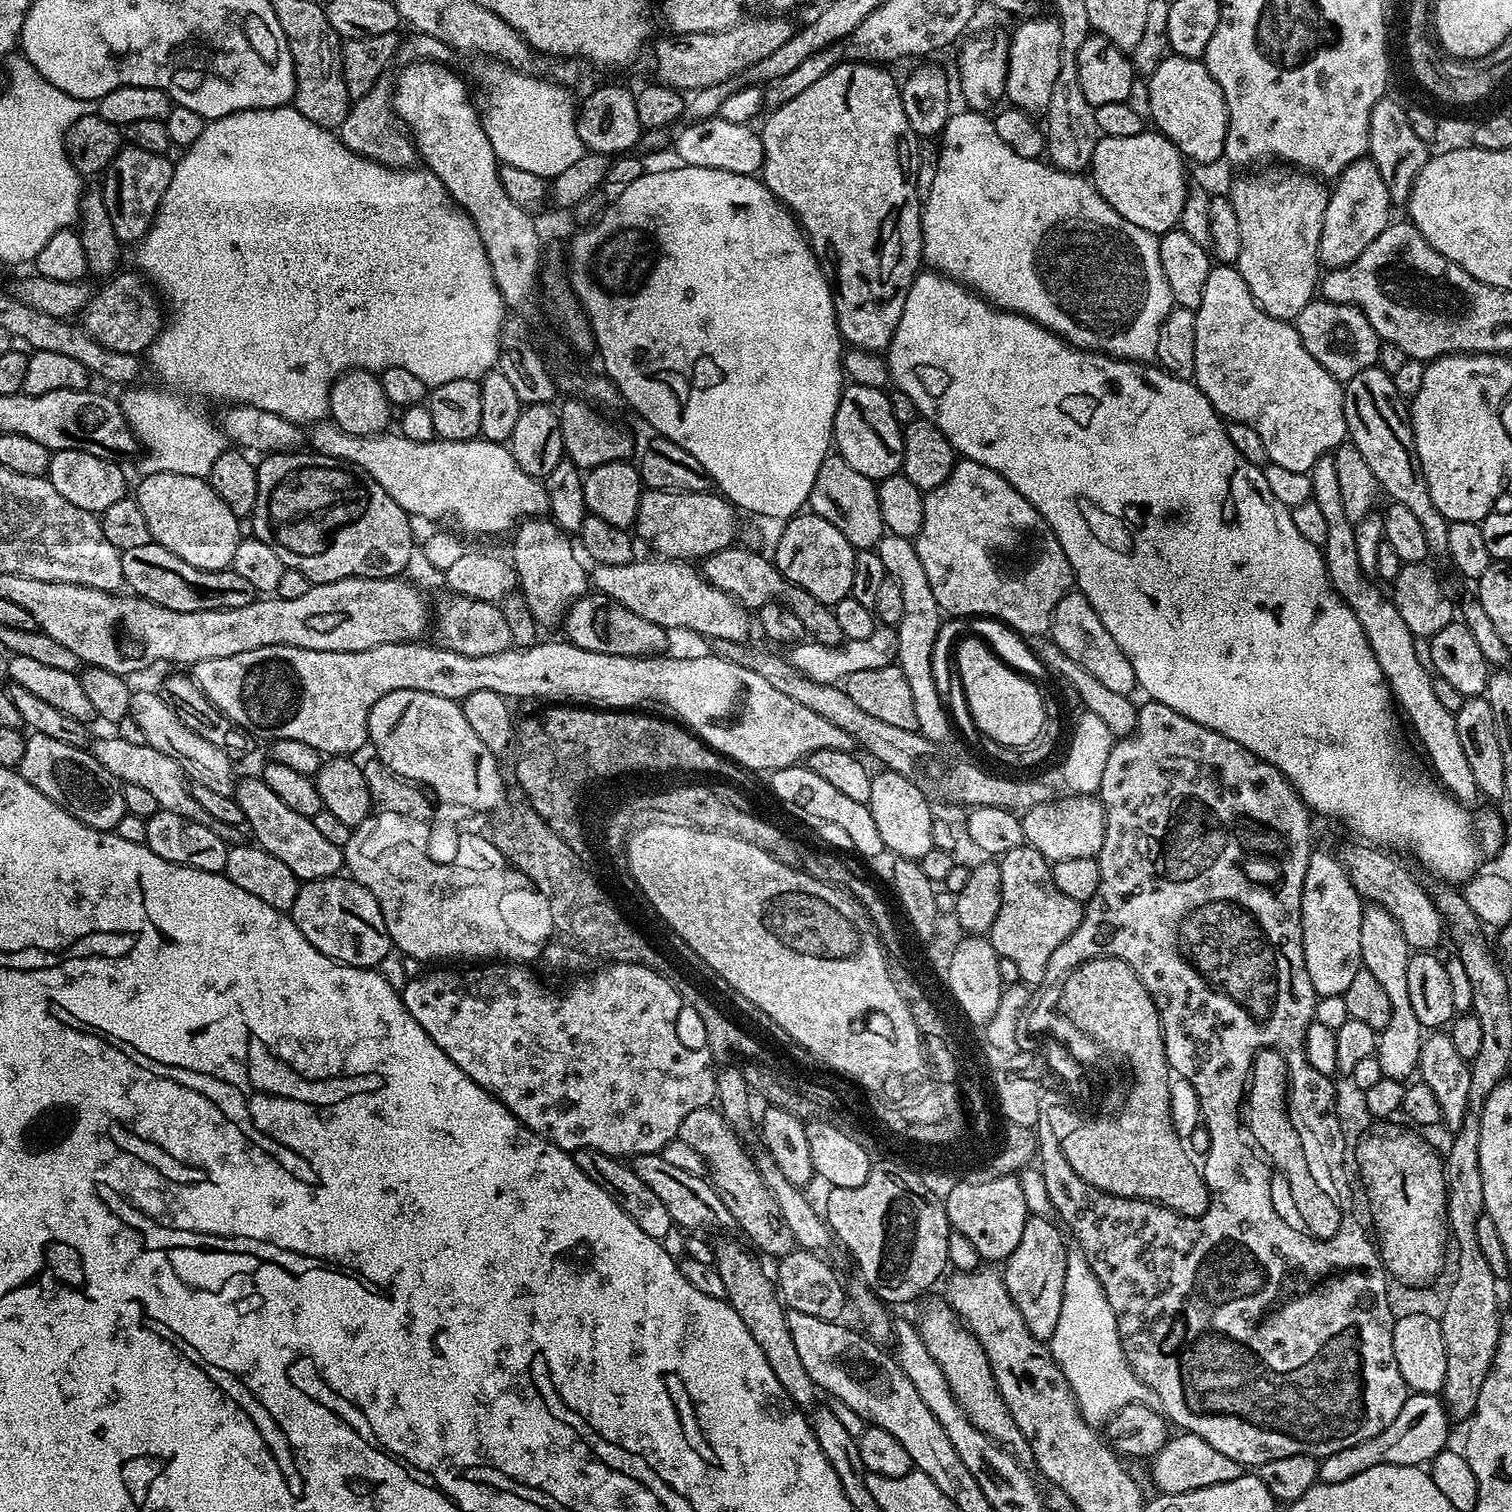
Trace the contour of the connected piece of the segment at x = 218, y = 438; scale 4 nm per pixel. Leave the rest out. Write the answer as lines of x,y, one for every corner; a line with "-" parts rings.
132,386
124,400
119,401
126,422
132,428
139,447
148,453
140,464
140,472
149,476
155,472
190,474
207,478
214,458
226,451
226,437
215,423
212,424
196,408
191,408
180,396
159,392
156,388

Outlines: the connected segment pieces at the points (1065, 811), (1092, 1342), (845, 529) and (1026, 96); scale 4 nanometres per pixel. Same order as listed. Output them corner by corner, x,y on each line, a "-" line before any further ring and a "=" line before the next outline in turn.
1068,794
1065,797
1065,800
1049,799
1048,803
1034,806
1020,816
1024,844
1029,848
1038,850
1050,862
1055,862
1062,858
1099,857
1102,850
1102,838
1104,837
1104,808
1099,799
1095,795
1078,796
=
1075,1244
1068,1249
1061,1315
1048,1345
1049,1352
1075,1395
1080,1413
1092,1427
1107,1425
1109,1418
1122,1406
1151,1403
1151,1389
1137,1378
1126,1362
1117,1319
1101,1283
1090,1269
1085,1254
=
830,454
818,466
818,478
814,478
812,493
808,496
808,504
815,515
826,518
830,526
838,526
842,534
857,550
872,550
885,535
882,522
882,510
878,510
878,494
876,484
866,478
866,474
858,474
850,462
846,462
839,454
=
1024,18
1020,25
1017,26
1013,32
1010,32
1010,39
1008,41
1008,73
1006,74
1006,82
1004,83
1004,96
1007,103
1013,108
1020,108
1023,112
1029,114
1044,114
1047,108
1050,106
1050,94
1053,92
1054,82
1057,81
1057,75
1059,70
1059,51
1062,50
1062,30
1060,29
1060,23
1056,18
1050,18
1050,20
1028,20
1032,18

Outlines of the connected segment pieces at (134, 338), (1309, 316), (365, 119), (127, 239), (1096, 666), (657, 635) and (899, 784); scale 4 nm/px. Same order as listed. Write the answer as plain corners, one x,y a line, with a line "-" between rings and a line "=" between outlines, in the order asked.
136,270
121,271
105,284
108,285
101,292
100,289
95,291
90,302
84,307
82,327
99,344
110,350
118,350
118,354
140,356
147,353
158,334
166,327
166,312
157,289
=
1323,298
1313,299
1298,313
1294,321
1302,346
1335,380
1347,382
1362,370
1373,367
1380,358
1380,336
1362,314
1349,304
1335,304
=
381,78
361,100
355,101
346,114
346,122
338,130
342,143
350,151
385,164
387,168
411,168
417,163
418,153
411,136
402,127
395,110
392,109
392,90
394,84
391,79
=
131,146
121,147
112,163
103,173
102,191
106,210
110,214
110,222
114,226
114,234
125,245
135,245
143,240
150,230
156,211
160,208
162,198
166,194
166,186
170,186
170,178
174,167
167,155
150,154
150,150
138,150
=
1069,590
1056,603
1056,608
1052,611
1050,640
1058,646
1058,650
1062,650
1062,654
1066,654
1066,658
1074,658
1074,662
1078,662
1078,666
1082,666
1086,674
1094,674
1094,678
1098,678
1102,686
1123,696
1137,691
1136,675
1134,666
1130,666
1130,658
1122,654
1118,642
1110,638
1110,630
1102,626
1102,618
1094,614
1094,606
1090,606
1088,599
1078,590
=
585,594
579,596
568,607
568,615
562,621
563,635
569,644
582,650
594,650
598,654
618,654
619,656
659,656
668,644
669,629
658,626
634,610
626,610
608,596
=
887,770
877,771
870,782
870,798
867,802
870,814
874,814
874,823
878,826
878,834
882,834
885,849
893,857
901,860
920,860
932,846
933,805
910,782
910,778
902,778
902,774

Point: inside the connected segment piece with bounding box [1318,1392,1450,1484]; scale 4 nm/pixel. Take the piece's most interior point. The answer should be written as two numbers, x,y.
1419,1431

